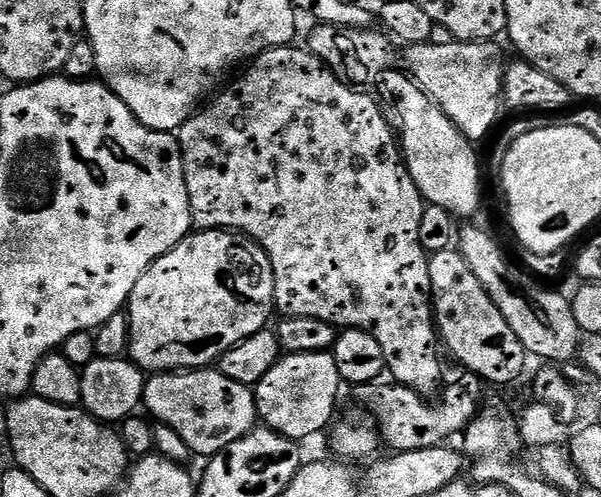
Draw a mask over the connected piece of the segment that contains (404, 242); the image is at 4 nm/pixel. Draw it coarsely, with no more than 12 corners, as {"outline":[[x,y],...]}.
{"outline":[[265,50],[179,131],[275,310],[442,389],[427,203],[380,104]]}

